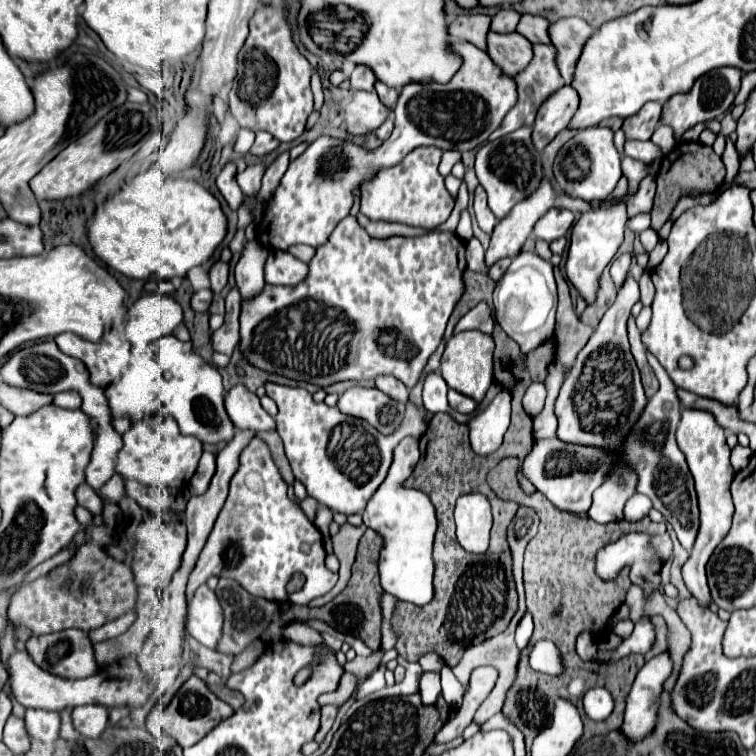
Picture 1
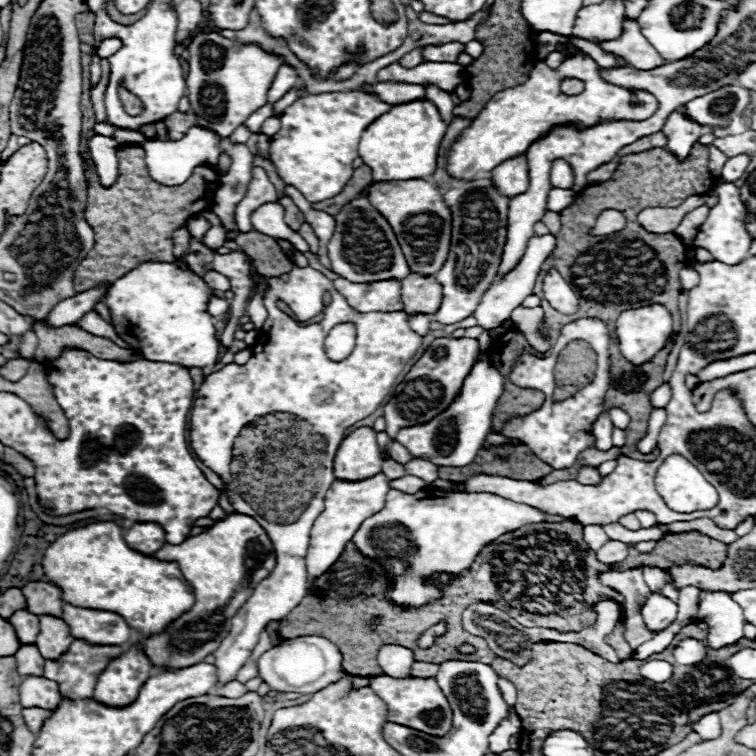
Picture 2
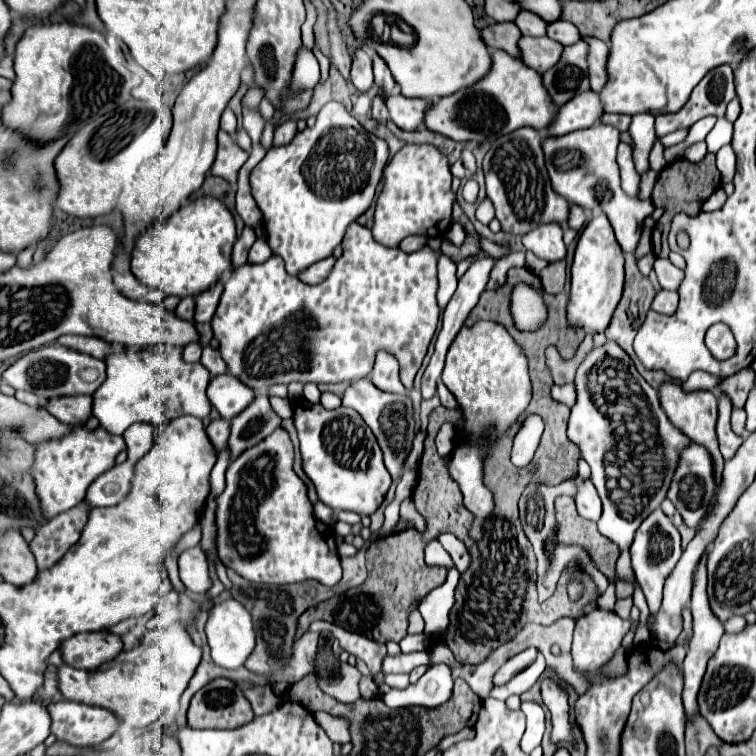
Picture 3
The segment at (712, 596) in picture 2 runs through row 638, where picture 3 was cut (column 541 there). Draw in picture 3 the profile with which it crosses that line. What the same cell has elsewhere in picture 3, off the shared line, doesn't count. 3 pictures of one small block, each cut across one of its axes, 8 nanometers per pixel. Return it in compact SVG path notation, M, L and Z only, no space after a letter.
M522 702L520 710L526 716L526 732L522 736L522 750L530 754L544 736L544 710L536 702Z

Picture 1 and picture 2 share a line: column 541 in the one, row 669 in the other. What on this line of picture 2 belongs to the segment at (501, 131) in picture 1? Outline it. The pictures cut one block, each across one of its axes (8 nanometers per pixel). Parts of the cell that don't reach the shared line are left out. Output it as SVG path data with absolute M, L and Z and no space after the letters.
M74 640L70 650L60 660L46 660L44 678L56 680L60 684L60 696L64 700L88 700L94 696L96 680L104 672L104 666L108 666L114 658L120 658L126 650L126 646L90 646L82 640Z

